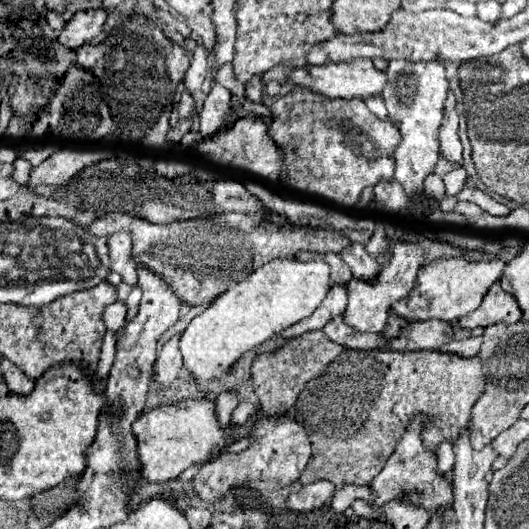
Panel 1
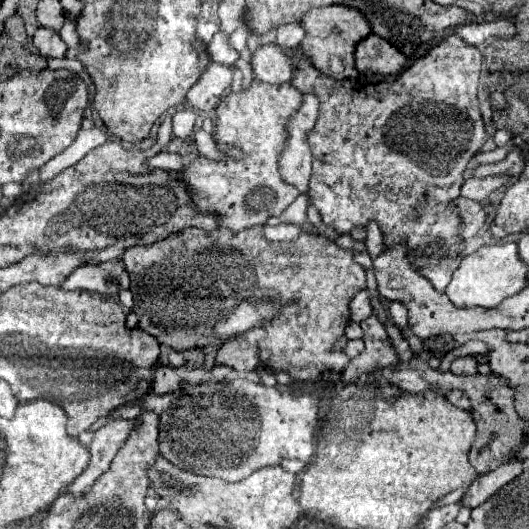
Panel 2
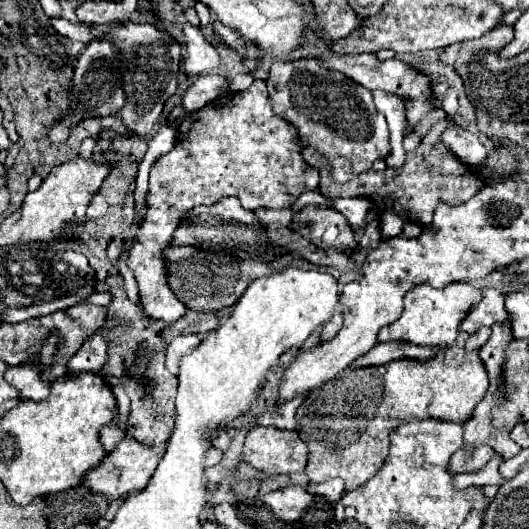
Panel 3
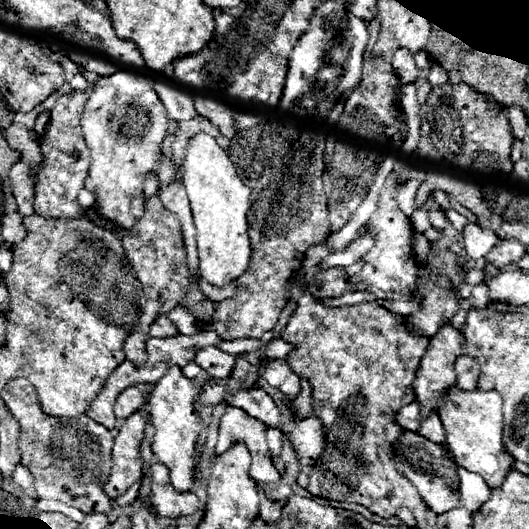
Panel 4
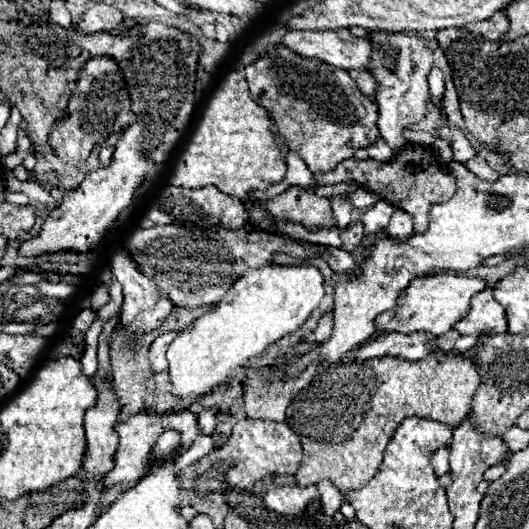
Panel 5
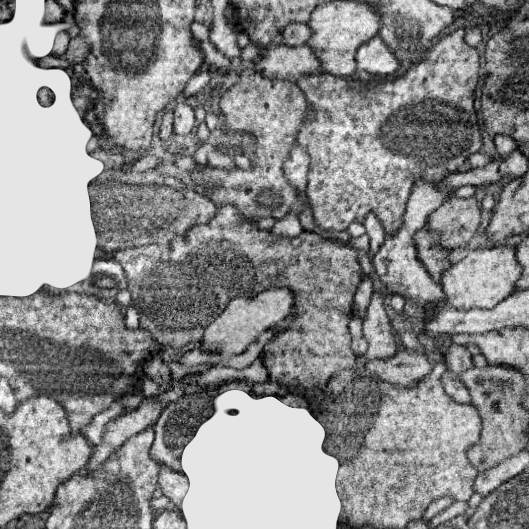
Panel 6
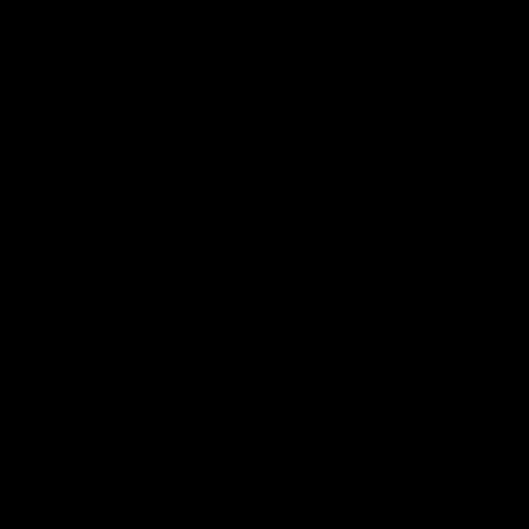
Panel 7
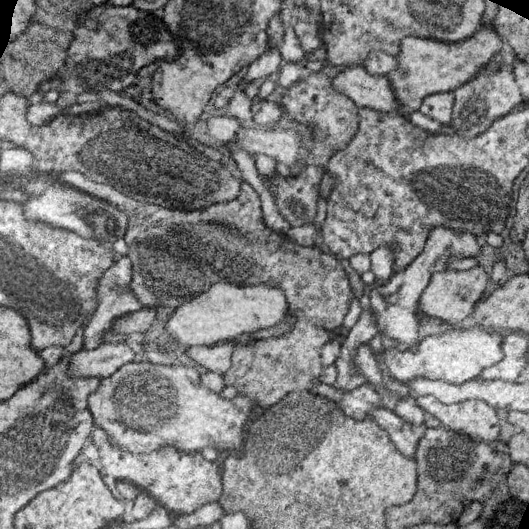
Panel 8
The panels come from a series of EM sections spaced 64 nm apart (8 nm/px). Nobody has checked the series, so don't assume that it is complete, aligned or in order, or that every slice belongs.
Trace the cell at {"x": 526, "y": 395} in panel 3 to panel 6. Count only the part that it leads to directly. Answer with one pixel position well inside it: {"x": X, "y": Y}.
{"x": 507, "y": 428}

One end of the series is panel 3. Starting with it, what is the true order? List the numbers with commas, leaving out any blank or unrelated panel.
3, 5, 1, 4, 8, 6, 2

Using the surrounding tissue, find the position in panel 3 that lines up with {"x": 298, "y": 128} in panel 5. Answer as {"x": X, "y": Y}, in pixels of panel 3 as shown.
{"x": 317, "y": 144}

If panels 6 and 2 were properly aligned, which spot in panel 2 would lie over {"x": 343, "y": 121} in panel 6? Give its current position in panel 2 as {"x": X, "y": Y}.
{"x": 343, "y": 121}

